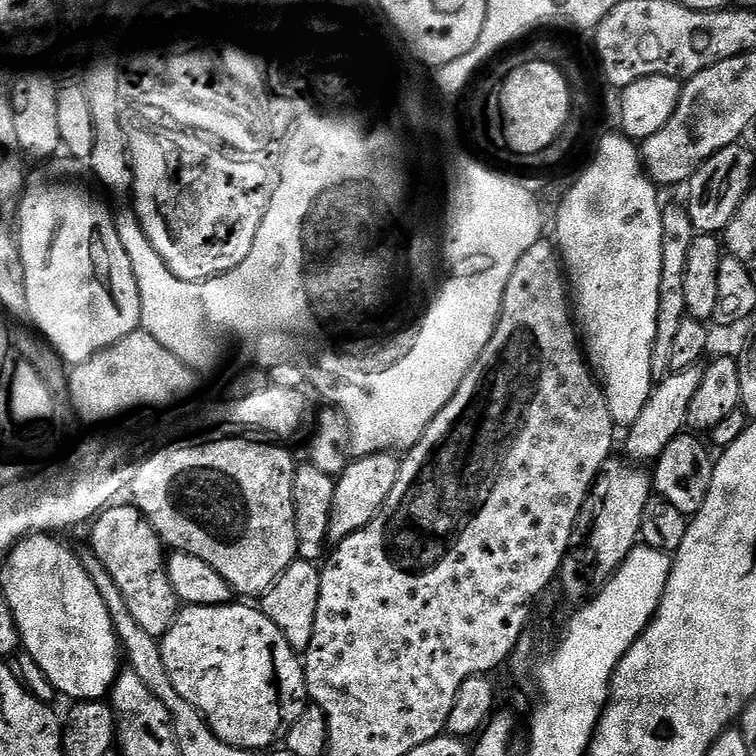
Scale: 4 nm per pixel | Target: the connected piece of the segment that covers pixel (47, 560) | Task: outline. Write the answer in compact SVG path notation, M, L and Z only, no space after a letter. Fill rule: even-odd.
M29 538L17 544L16 547L12 549L10 563L6 568L8 577L4 580L2 594L14 614L14 622L16 623L16 629L20 632L20 643L23 651L28 651L29 658L36 663L33 665L47 678L48 683L52 685L53 689L55 689L59 695L61 692L62 695L69 696L72 702L100 702L116 687L116 679L122 671L122 649L120 647L120 641L116 639L116 631L112 625L110 610L106 610L106 602L102 602L102 594L98 594L98 586L94 586L94 582L90 582L90 574L86 574L86 570L80 564L79 555L77 555L75 551L72 553L66 545L59 544L56 540L59 539Z

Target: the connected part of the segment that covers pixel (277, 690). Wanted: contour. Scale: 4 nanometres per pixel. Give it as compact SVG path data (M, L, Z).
M233 602L231 604L224 604L218 608L198 608L189 611L187 613L189 616L181 615L176 624L173 625L171 631L162 638L160 646L162 650L162 662L166 662L166 670L174 682L178 694L182 694L182 698L186 698L186 702L190 702L190 706L194 706L202 713L204 721L211 726L218 738L222 738L222 742L226 742L231 748L255 750L255 748L270 747L269 749L271 749L273 746L279 745L287 737L289 730L295 724L300 723L300 719L304 717L305 708L309 707L308 673L305 665L302 663L301 657L300 660L296 657L299 656L297 649L292 648L290 642L286 642L282 630L278 630L278 626L274 626L274 622L270 622L268 615L259 607L251 608L248 604L251 603Z

